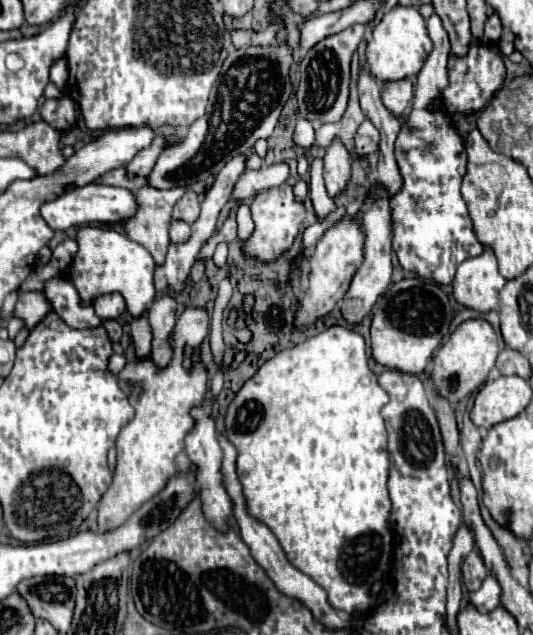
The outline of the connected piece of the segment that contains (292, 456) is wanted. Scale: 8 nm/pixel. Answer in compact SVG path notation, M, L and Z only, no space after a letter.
M332 325L332 327L324 329L322 333L308 337L304 343L294 345L292 349L280 351L270 361L266 361L256 371L256 375L252 379L248 379L244 383L244 387L236 393L236 397L230 403L228 413L226 413L224 433L230 439L230 443L238 449L236 467L238 467L240 483L244 487L244 497L246 497L250 515L270 527L270 531L278 537L280 545L284 547L290 563L296 569L300 569L302 573L306 573L308 577L312 577L320 587L326 589L328 601L332 603L332 607L342 609L346 613L364 611L370 607L368 591L380 579L382 567L390 565L390 553L388 553L388 551L392 551L392 533L390 533L390 523L388 523L390 509L392 509L392 501L388 495L390 459L388 459L388 445L386 445L386 427L384 427L384 419L380 415L380 411L386 403L388 403L388 393L380 387L378 375L368 365L364 337L348 327Z

